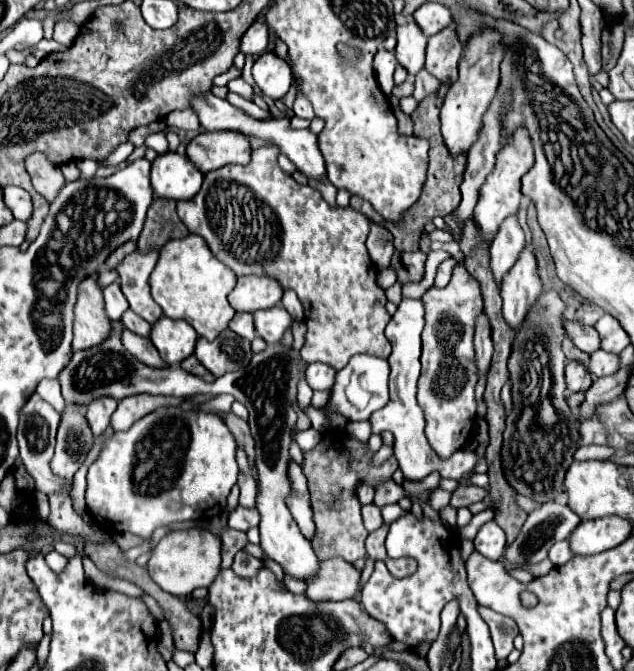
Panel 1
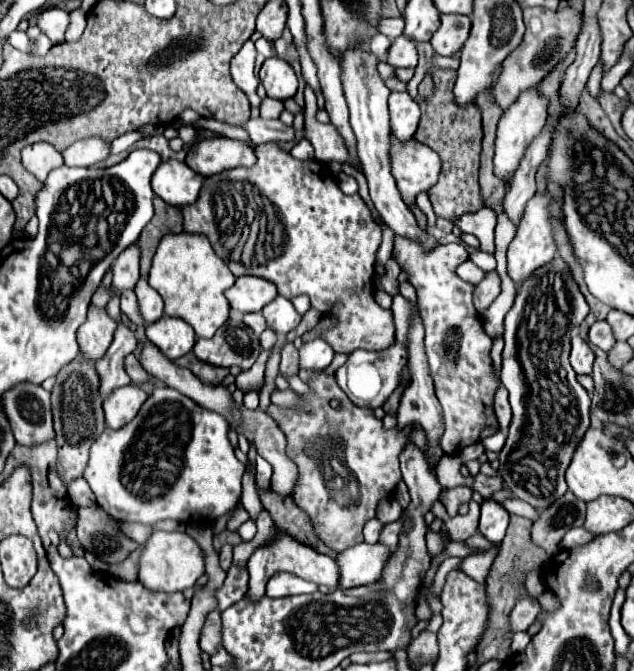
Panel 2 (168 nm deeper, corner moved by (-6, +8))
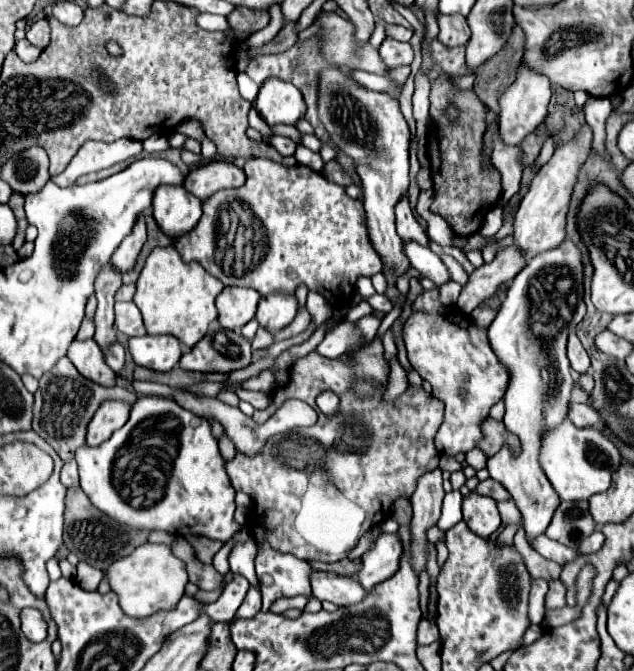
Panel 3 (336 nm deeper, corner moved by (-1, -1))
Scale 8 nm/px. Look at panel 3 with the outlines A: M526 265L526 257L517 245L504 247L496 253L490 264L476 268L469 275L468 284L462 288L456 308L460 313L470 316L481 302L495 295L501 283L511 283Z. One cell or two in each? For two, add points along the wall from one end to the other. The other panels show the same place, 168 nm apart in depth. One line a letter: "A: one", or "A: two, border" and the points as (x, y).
A: one

